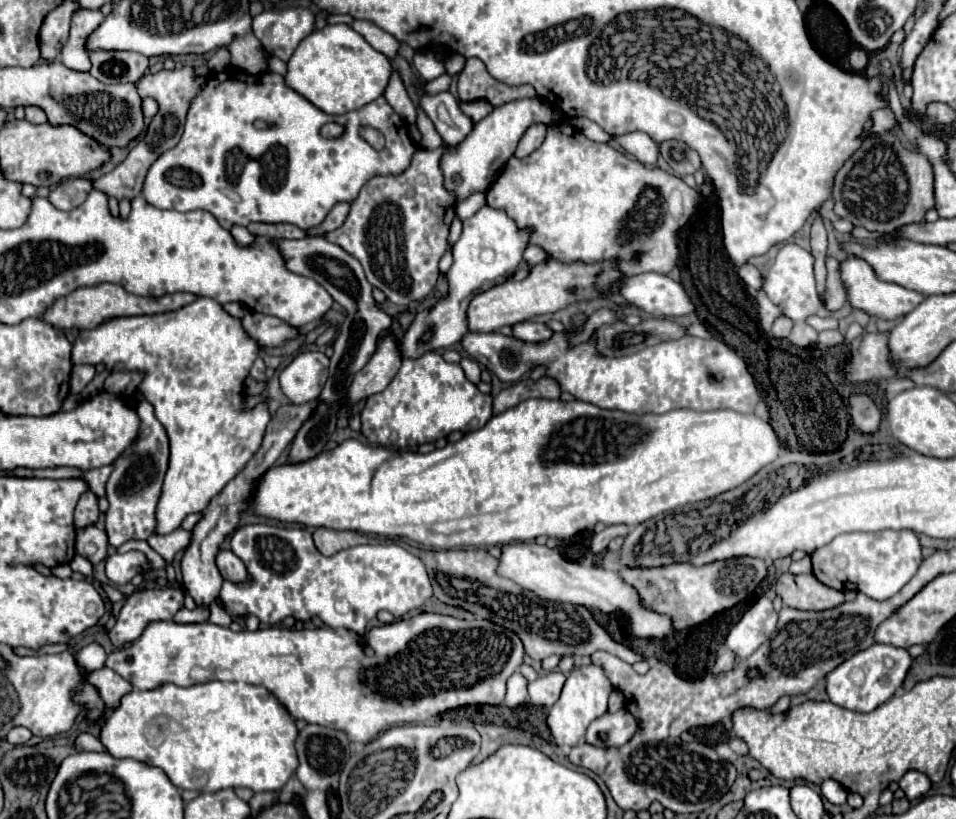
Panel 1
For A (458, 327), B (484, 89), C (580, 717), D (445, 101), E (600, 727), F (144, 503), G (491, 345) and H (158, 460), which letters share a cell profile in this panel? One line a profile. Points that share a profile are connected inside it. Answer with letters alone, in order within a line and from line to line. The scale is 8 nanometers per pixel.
A
B
C
D
E
F H
G

